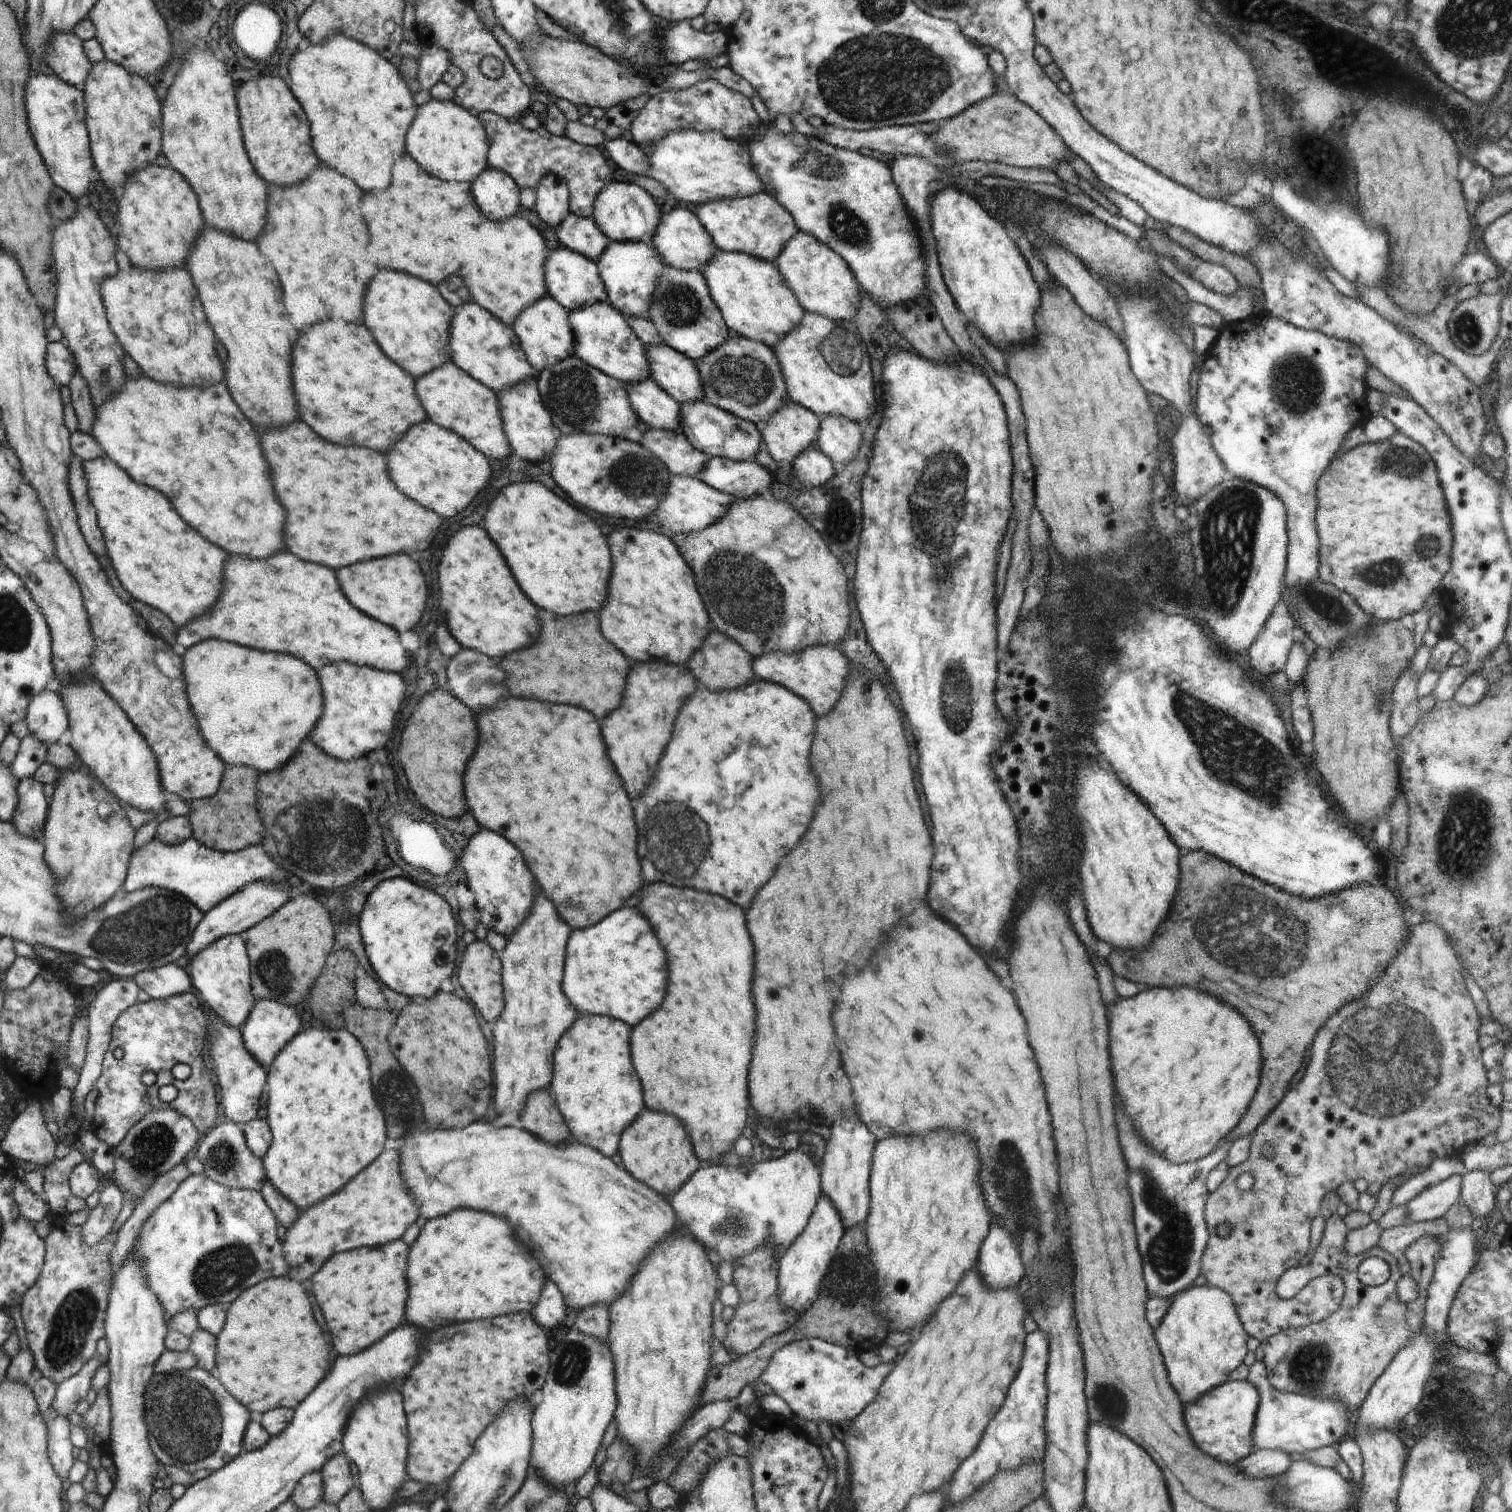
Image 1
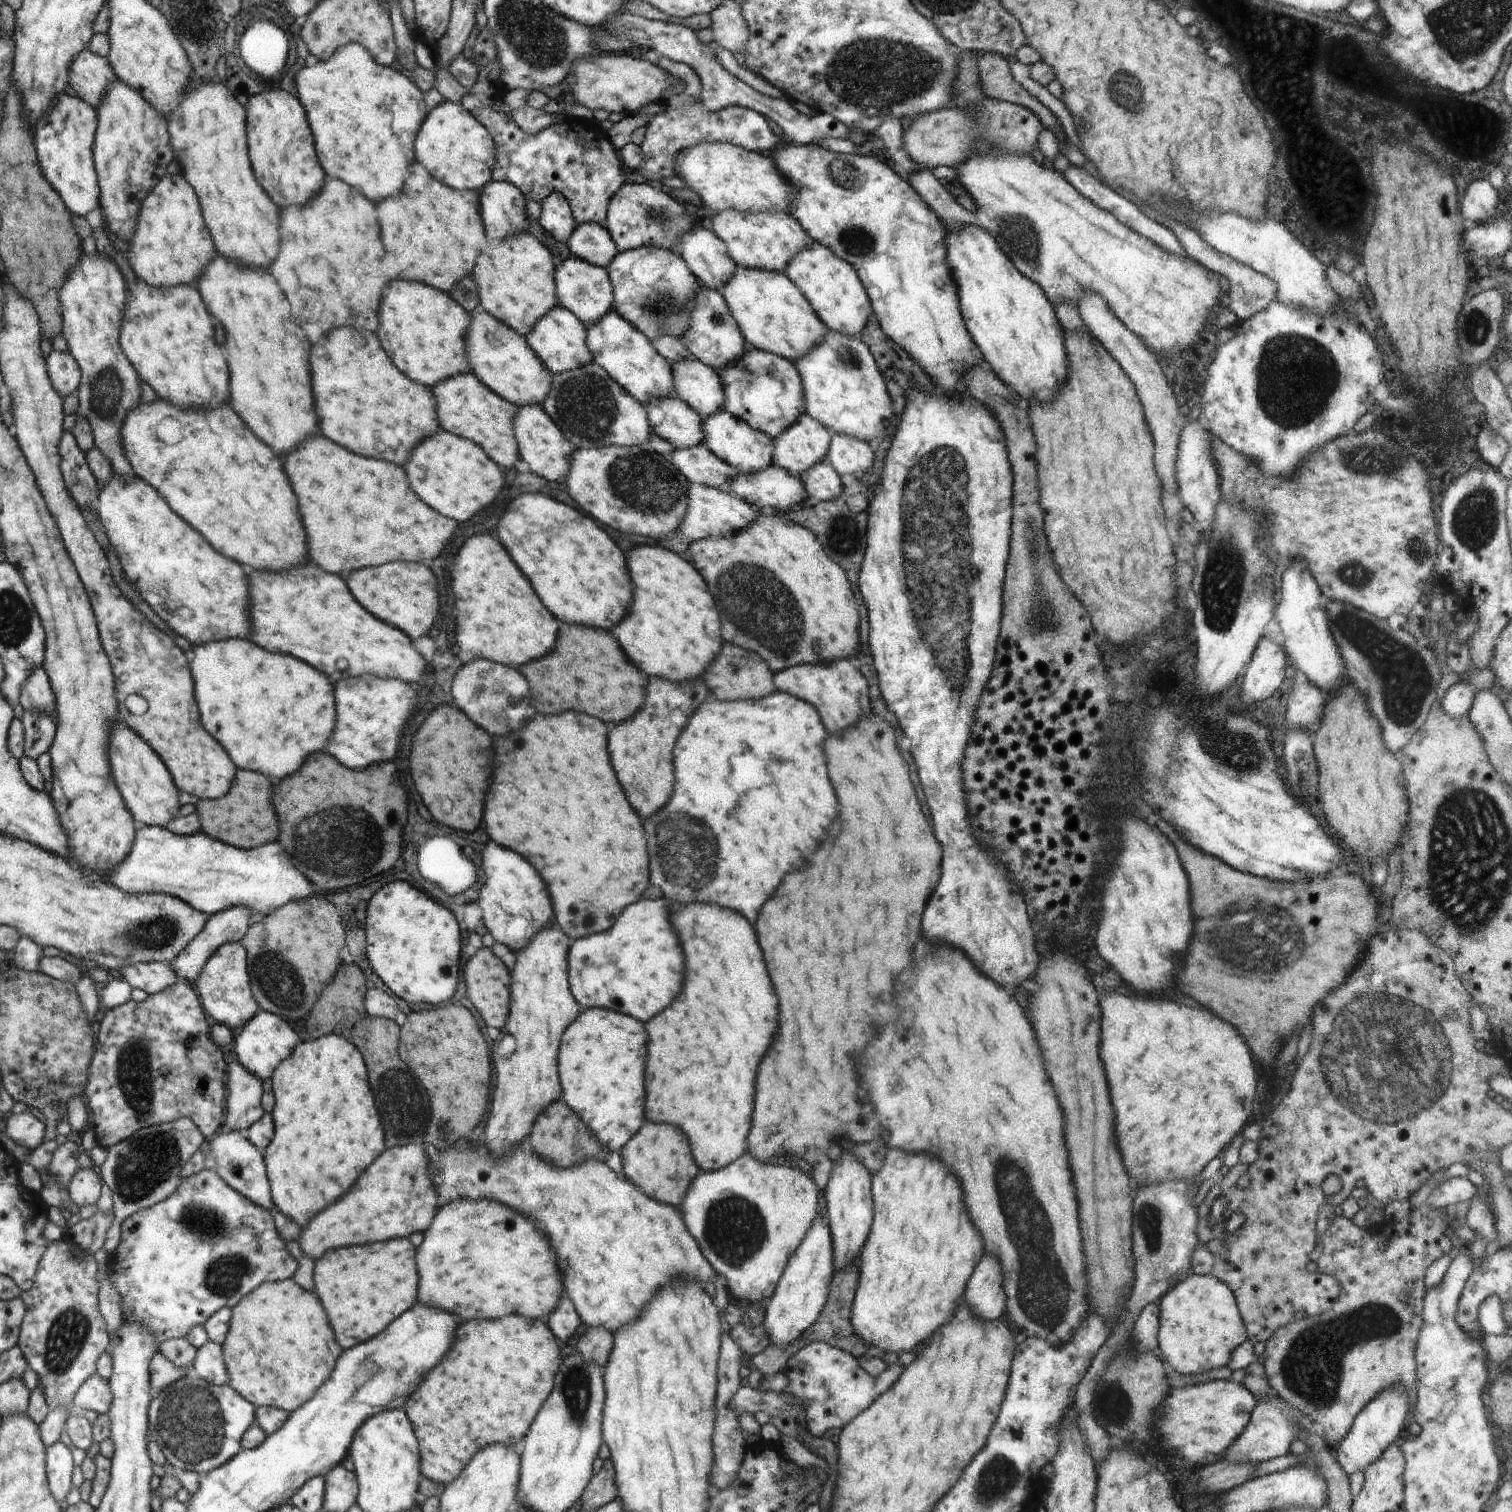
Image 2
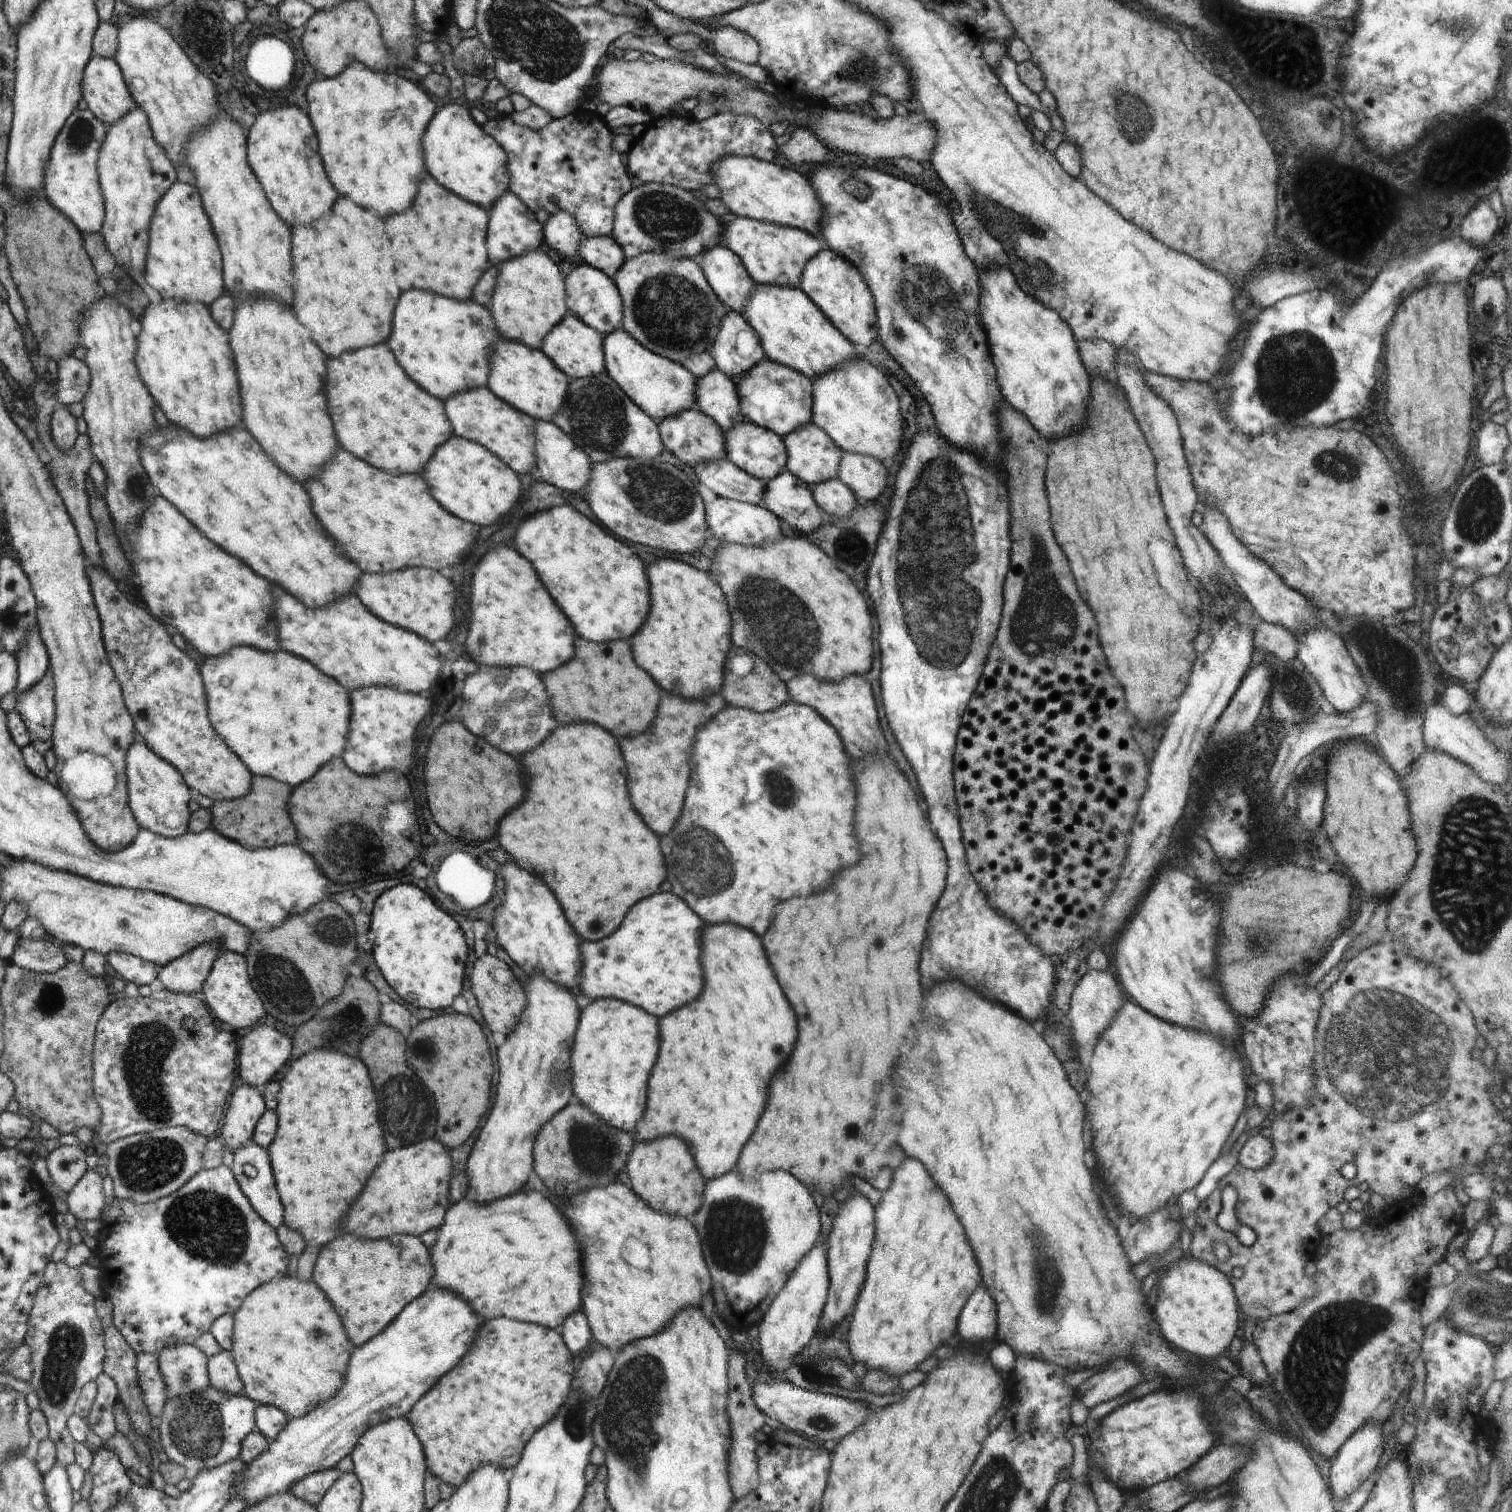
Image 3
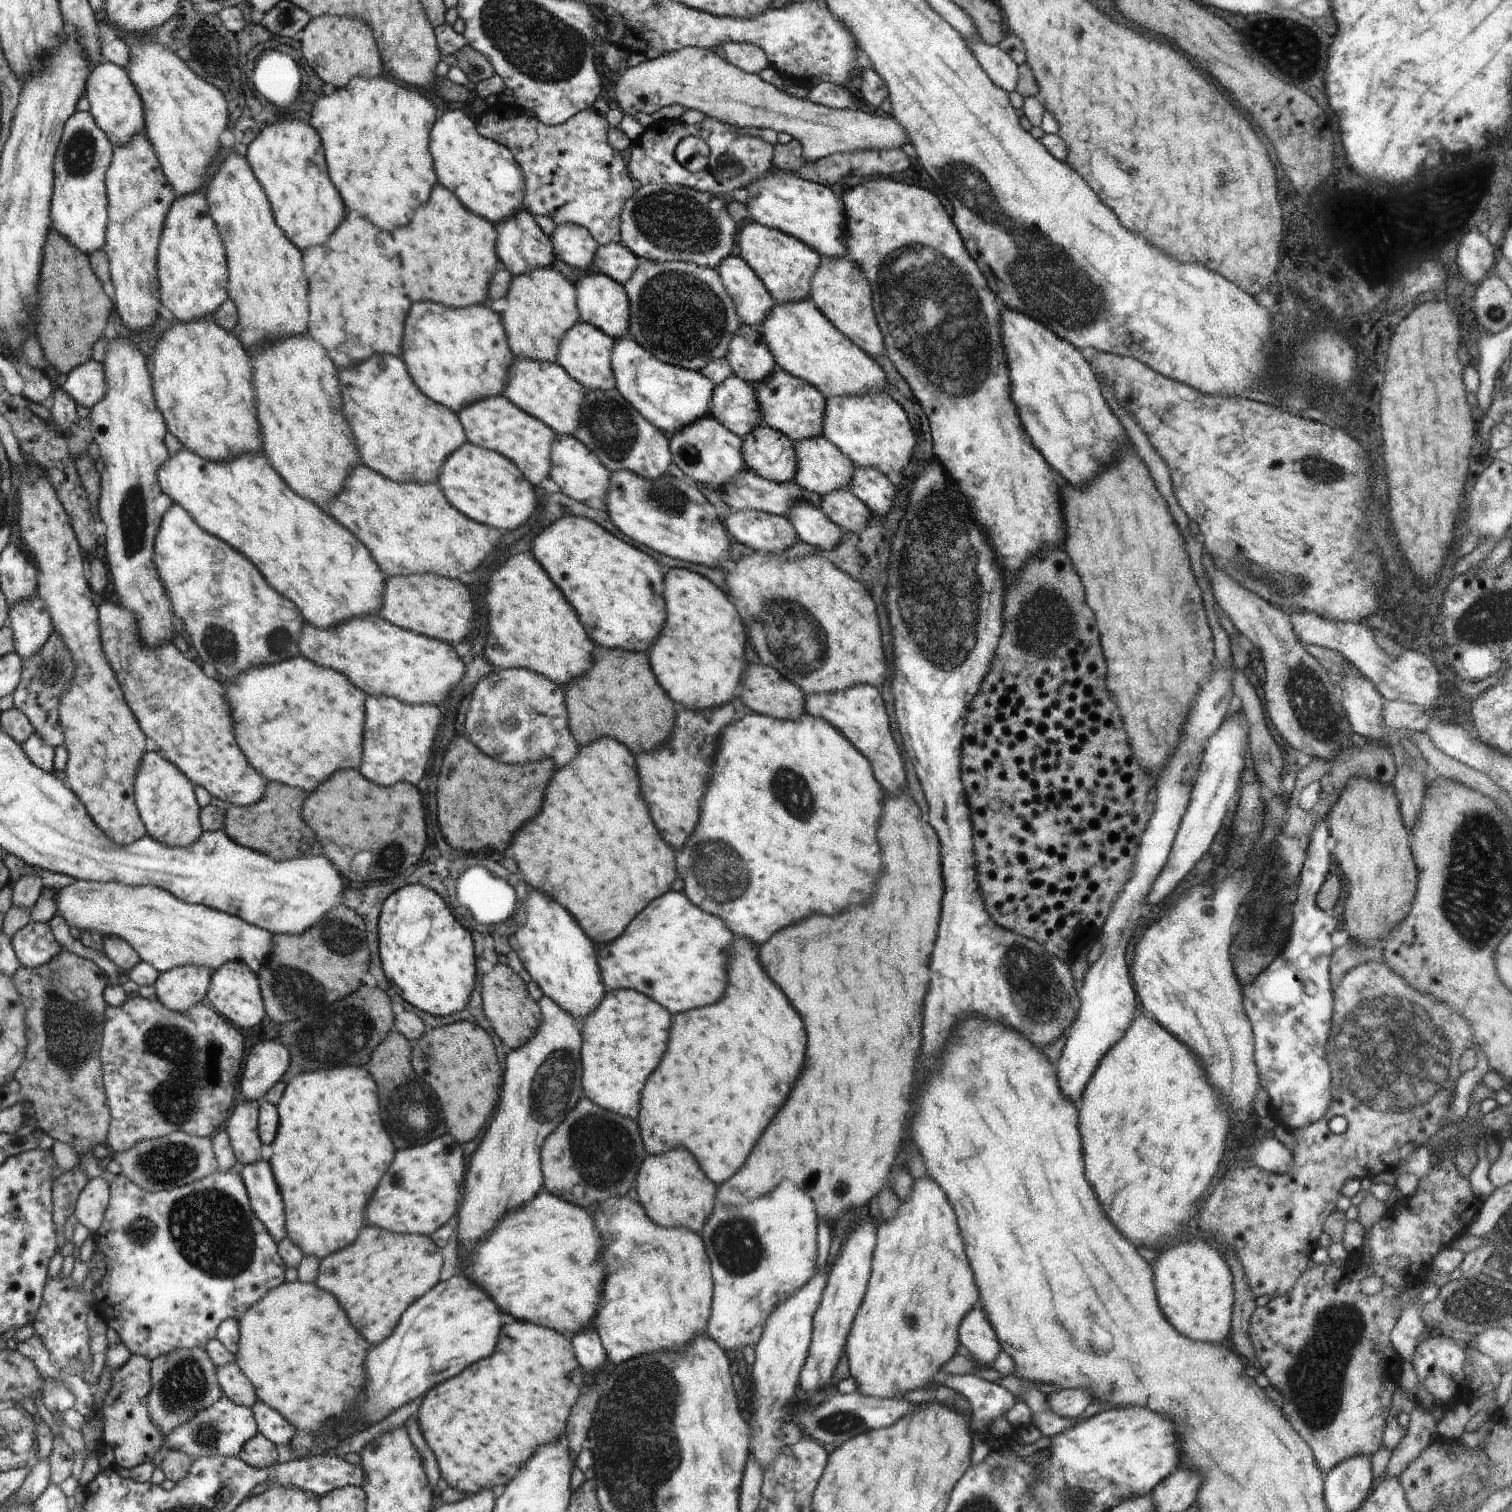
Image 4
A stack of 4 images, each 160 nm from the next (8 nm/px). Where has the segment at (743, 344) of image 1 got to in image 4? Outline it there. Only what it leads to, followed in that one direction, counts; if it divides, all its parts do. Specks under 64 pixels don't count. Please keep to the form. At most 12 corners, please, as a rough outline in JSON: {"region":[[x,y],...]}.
{"region":[[780,368],[755,387],[763,424],[823,434],[826,399]]}

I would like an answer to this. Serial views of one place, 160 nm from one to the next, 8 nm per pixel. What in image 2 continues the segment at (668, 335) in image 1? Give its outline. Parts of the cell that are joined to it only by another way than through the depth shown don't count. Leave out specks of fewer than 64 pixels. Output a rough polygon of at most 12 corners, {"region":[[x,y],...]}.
{"region":[[699,282],[680,341],[718,370],[748,342],[721,292]]}

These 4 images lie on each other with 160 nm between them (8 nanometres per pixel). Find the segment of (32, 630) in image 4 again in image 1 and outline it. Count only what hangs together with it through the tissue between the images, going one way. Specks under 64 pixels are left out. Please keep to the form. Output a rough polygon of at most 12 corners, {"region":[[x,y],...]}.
{"region":[[54,686],[31,700],[29,733],[50,746],[70,728]]}

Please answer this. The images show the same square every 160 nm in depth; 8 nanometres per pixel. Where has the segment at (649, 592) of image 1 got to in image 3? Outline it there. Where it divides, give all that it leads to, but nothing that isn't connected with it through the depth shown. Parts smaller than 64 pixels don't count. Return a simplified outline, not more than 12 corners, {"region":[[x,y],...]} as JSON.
{"region":[[648,566],[640,668],[688,699],[720,693],[732,620],[720,585]]}

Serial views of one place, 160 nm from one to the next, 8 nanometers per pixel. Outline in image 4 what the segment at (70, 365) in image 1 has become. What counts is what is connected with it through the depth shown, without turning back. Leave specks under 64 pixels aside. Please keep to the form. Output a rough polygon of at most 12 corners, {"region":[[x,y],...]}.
{"region":[[103,364],[72,368],[61,389],[90,409],[107,395]]}

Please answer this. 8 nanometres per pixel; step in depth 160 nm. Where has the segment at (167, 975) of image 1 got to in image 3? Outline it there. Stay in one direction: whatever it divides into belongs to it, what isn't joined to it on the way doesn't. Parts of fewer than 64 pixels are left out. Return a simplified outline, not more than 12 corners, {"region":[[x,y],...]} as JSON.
{"region":[[125,952],[106,956],[126,982],[146,986],[158,978],[152,961]]}

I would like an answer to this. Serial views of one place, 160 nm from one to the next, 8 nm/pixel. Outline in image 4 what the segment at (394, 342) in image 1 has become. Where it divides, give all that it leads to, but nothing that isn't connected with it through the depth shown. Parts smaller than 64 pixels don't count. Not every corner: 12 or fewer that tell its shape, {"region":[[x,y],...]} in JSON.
{"region":[[412,304],[412,380],[457,414],[503,396],[500,315]]}

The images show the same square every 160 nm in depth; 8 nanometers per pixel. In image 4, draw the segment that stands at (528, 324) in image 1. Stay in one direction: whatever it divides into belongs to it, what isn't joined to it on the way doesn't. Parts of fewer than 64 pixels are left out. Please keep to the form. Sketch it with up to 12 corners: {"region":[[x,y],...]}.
{"region":[[581,321],[564,336],[559,358],[587,389],[614,390],[615,344]]}

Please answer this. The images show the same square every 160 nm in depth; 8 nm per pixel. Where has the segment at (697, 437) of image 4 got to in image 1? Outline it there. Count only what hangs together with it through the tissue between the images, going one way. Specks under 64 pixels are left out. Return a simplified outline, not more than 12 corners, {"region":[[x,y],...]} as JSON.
{"region":[[651,378],[626,389],[652,429],[676,431],[682,405]]}

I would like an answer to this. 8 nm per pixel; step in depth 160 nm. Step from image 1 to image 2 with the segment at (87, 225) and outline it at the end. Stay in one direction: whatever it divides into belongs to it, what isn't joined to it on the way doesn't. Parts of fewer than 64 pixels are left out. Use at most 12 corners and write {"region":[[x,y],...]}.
{"region":[[85,253],[59,292],[82,369],[77,412],[113,474],[136,474],[123,420],[142,402],[119,343],[126,284]]}

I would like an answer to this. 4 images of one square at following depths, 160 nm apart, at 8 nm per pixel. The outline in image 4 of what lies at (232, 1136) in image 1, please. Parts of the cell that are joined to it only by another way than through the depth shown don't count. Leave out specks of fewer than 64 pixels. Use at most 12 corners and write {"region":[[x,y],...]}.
{"region":[[270,1160],[244,1164],[255,1216],[278,1244],[287,1239],[286,1204]]}

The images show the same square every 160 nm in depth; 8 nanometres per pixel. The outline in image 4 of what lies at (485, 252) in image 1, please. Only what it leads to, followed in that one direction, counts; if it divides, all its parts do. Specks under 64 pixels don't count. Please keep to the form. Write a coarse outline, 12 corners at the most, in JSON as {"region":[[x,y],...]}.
{"region":[[560,272],[512,276],[507,341],[515,356],[555,362],[580,318]]}

